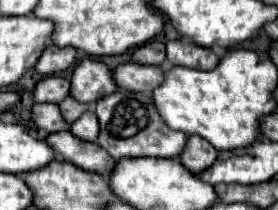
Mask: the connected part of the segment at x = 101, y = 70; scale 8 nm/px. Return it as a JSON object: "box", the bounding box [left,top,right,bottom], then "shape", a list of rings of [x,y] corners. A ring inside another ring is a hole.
{"box":[71,58,117,104],"shape":[[[83,58],[71,74],[71,96],[77,102],[89,104],[97,102],[99,98],[113,94],[117,90],[115,80],[111,78],[111,70],[97,60]]]}

